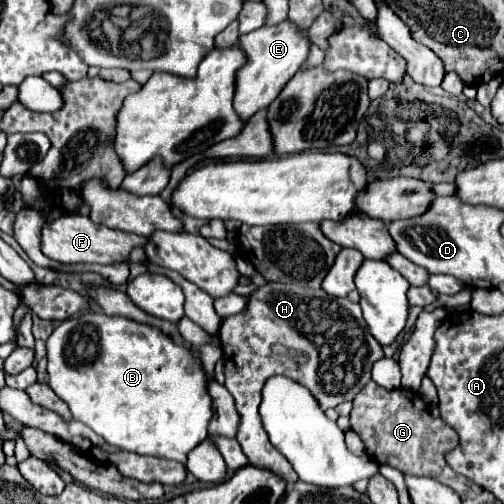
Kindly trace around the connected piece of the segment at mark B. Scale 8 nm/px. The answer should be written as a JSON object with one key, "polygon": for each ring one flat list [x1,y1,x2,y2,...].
{"polygon":[[88,311,62,321,48,337,46,351,52,391,70,407,72,419,88,425,110,445,184,463,188,451,208,437,212,399,208,395,208,375,196,347,176,345,170,335,152,325]]}

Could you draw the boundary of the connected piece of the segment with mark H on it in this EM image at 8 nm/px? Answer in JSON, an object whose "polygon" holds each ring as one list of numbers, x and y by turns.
{"polygon":[[268,283,260,287,250,297,244,313,222,321,218,337,224,353,224,385,240,413,236,439,250,465,276,473,288,485,294,485,298,477,292,465,270,445,258,415,264,381,272,375,286,375,308,387,320,407,328,409,352,401,370,381,372,363,384,355,382,345,368,331,358,303,332,297,322,289,314,291,290,283]]}

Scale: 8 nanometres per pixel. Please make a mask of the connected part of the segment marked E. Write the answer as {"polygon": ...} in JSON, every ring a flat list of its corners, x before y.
{"polygon":[[282,21,274,27,260,27,246,35,240,35,240,49,246,55,246,63,236,71,236,93,234,93,234,111,248,121,256,111,266,109,290,81,290,77,300,69,302,61,308,57,310,41,302,31,290,23]]}

